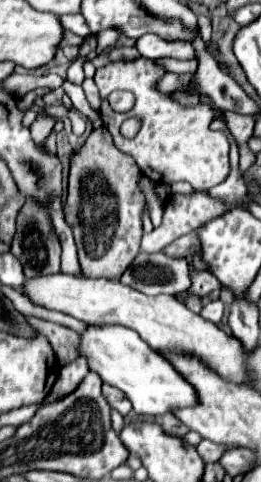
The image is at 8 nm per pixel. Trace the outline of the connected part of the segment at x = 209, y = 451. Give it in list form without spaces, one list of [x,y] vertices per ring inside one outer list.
[[[202,439],[202,443],[198,445],[198,453],[202,455],[204,463],[216,463],[218,457],[226,453],[226,449],[234,449],[234,445],[214,445],[212,441],[206,441],[206,439]]]

